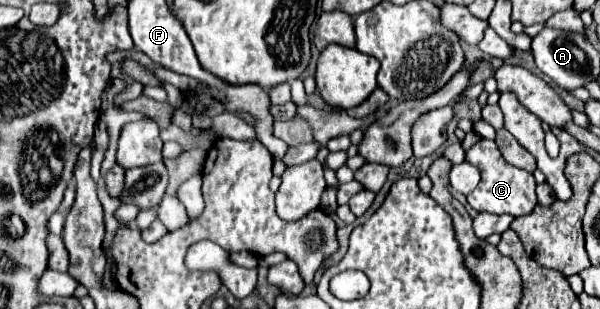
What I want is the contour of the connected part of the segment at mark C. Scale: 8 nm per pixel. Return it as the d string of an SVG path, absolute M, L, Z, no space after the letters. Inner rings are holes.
M480 139L466 153L466 161L474 163L474 167L478 167L480 175L482 175L478 187L468 195L468 205L472 209L476 209L478 213L482 213L482 211L496 213L496 215L508 213L508 215L514 215L514 217L532 213L532 209L536 207L536 193L534 193L536 181L534 181L532 173L522 171L522 169L506 163L506 159L500 155L500 151L498 151L494 141Z

